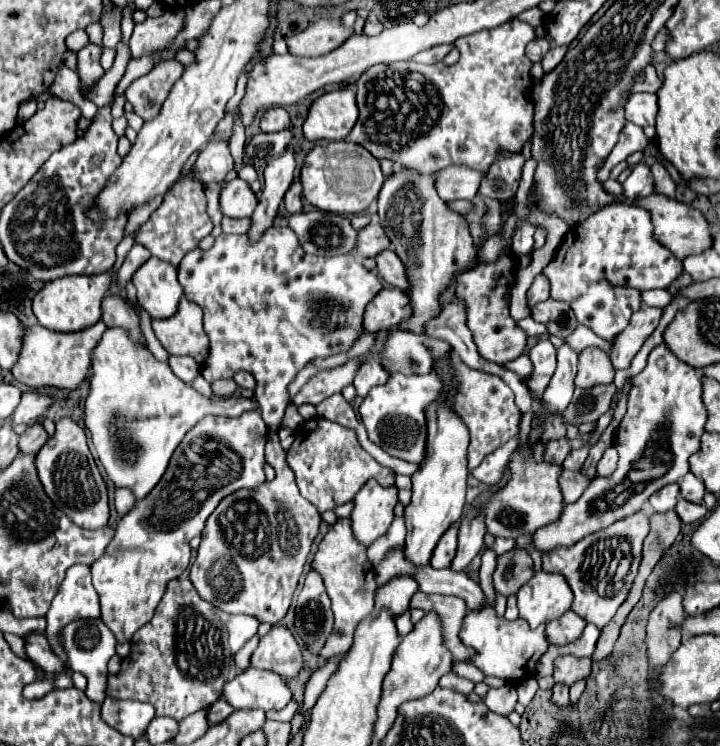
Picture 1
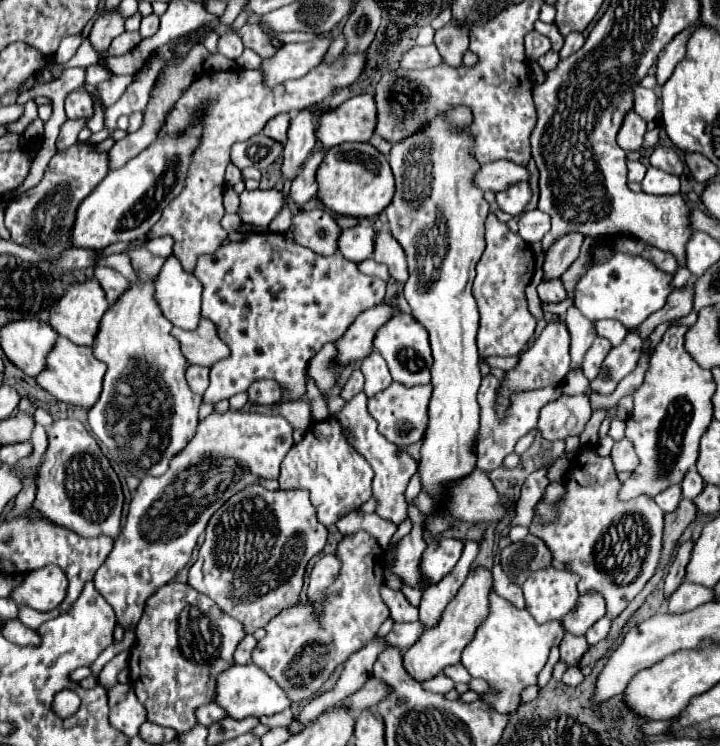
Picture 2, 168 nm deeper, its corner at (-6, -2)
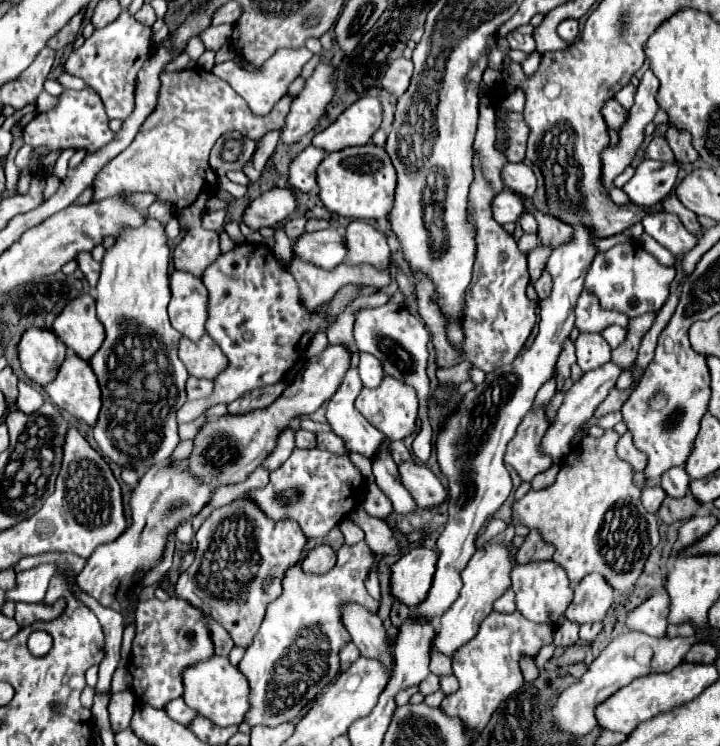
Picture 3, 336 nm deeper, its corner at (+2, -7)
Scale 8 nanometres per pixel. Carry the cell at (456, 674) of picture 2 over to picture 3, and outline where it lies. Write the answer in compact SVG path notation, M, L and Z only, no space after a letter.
M430 651L430 671L434 675L450 675L452 673L452 657L442 655L440 651Z

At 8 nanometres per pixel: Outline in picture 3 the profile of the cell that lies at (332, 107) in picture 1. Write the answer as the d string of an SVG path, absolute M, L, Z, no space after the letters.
M362 97L352 103L328 129L312 139L312 145L332 153L344 147L364 145L382 125L382 107L378 97Z

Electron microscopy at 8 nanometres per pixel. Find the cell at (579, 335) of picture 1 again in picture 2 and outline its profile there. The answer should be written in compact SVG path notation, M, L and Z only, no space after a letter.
M598 320L598 322L594 322L594 326L596 326L596 334L602 336L602 338L606 338L606 340L610 340L612 346L618 346L624 340L626 332L628 332L616 320Z

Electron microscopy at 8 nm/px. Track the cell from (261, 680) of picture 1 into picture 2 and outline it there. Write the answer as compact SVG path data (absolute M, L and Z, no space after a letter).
M234 664L228 668L224 674L220 674L218 684L216 684L216 702L228 712L232 718L246 718L246 716L274 716L286 708L290 708L292 702L288 702L288 696L264 670L260 670L256 664Z

